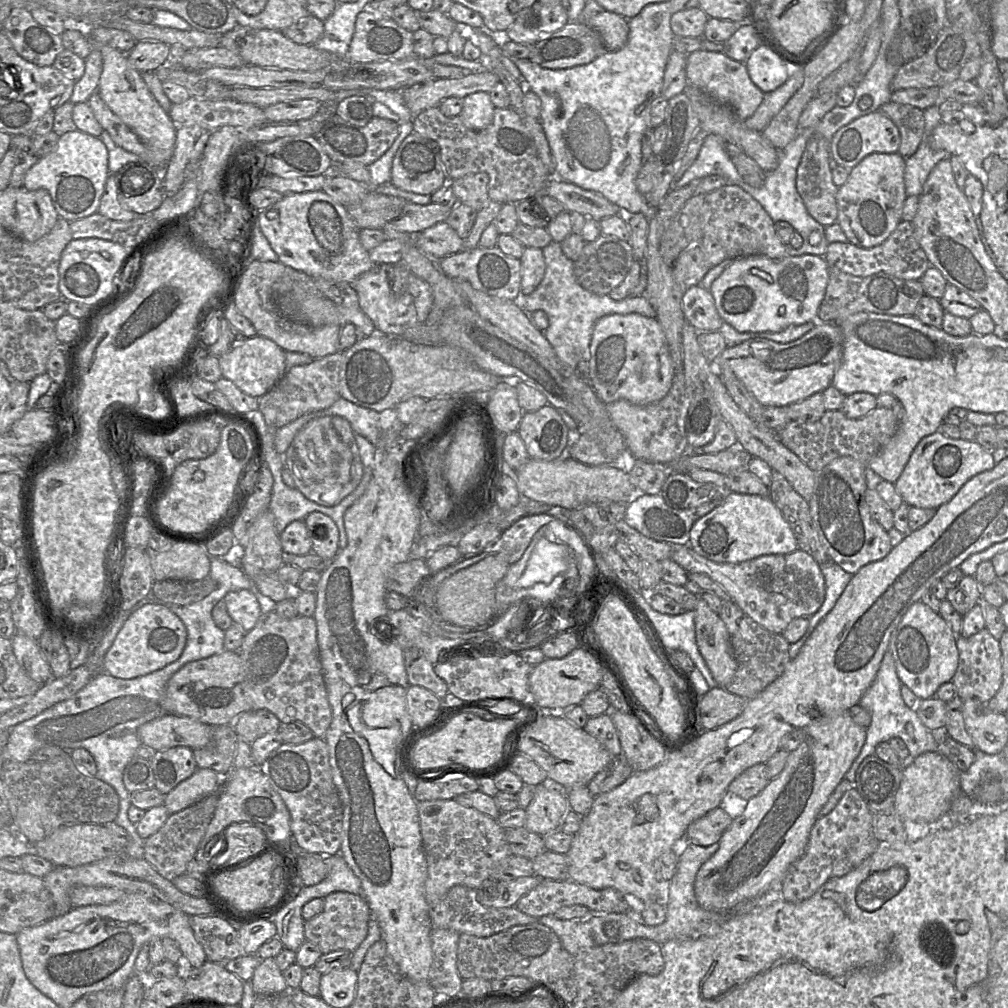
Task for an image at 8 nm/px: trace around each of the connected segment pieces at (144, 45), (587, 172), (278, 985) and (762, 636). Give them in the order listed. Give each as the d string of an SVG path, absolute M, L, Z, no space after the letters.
M155 40L137 41L126 57L129 64L140 74L154 72L168 64L169 47L166 43Z
M668 1L646 5L636 16L627 19L629 34L625 46L618 51L607 51L588 64L547 69L529 59L513 60L524 78L526 90L531 90L541 100L539 122L551 149L556 176L601 194L621 208L620 216L626 222L635 213L642 213L648 220L657 213L657 207L650 205L637 190L635 180L642 167L641 140L649 127L650 105L661 95L666 64L672 52L674 34L670 28L670 18Z
M275 957L260 960L250 983L256 995L286 994L289 990Z
M732 600L722 601L718 616L729 632L737 668L734 677L724 689L746 699L755 698L776 680L790 661L790 643L782 636L764 629L746 615Z

